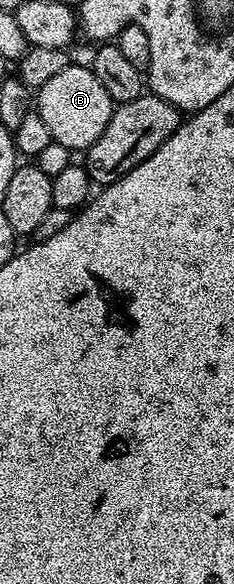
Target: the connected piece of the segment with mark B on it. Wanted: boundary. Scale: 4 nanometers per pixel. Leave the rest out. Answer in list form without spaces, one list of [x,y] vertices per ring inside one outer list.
[[[77,62],[70,63],[35,94],[36,115],[47,122],[53,143],[67,146],[70,150],[88,150],[107,130],[114,111],[115,102],[92,67],[80,68]]]

